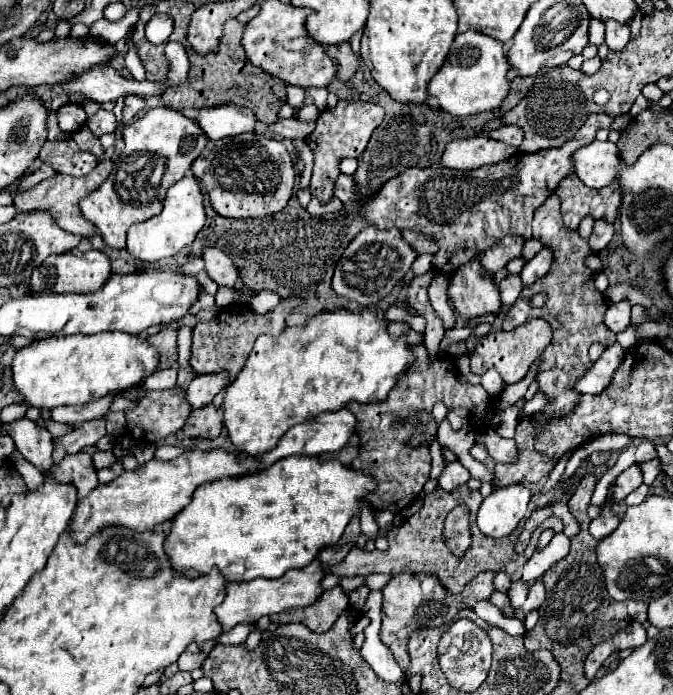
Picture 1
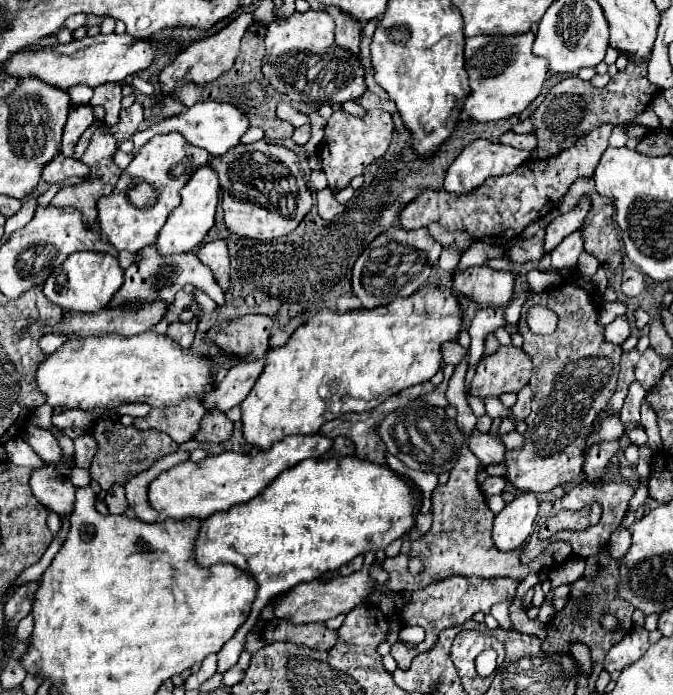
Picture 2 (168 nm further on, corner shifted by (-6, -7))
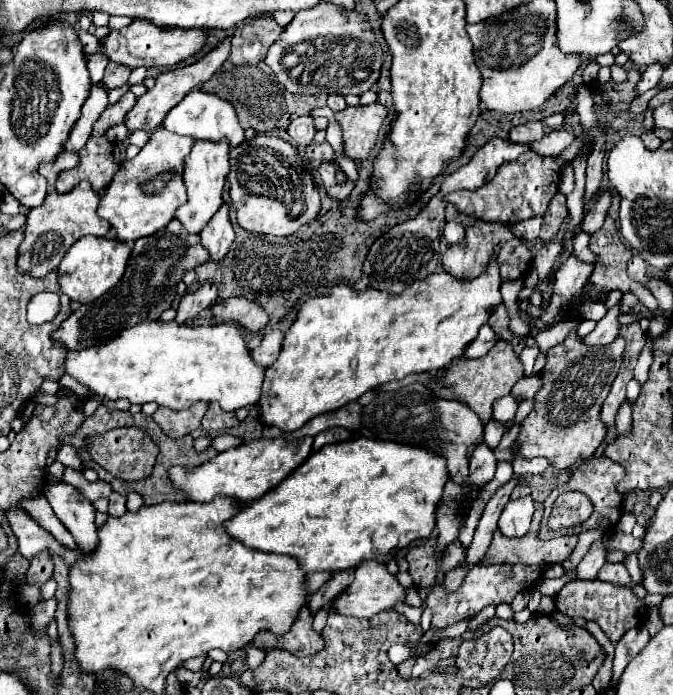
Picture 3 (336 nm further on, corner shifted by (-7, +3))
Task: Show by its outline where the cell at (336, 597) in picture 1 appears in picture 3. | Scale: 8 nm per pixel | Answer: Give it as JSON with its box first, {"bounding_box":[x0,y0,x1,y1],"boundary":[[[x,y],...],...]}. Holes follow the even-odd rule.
{"bounding_box":[252,607,324,657],"boundary":[[[304,607],[296,619],[296,623],[292,625],[292,629],[282,635],[276,637],[272,633],[258,633],[256,639],[252,641],[254,647],[258,649],[284,649],[288,653],[294,653],[296,657],[310,657],[314,653],[318,653],[324,647],[324,639],[320,633],[316,633],[312,629],[312,615],[308,611],[308,607]]]}

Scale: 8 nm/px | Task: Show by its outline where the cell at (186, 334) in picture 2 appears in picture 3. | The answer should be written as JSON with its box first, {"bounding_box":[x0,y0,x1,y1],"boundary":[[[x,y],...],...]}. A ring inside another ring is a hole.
{"bounding_box":[176,281,218,323],"boundary":[[[206,281],[194,293],[186,293],[182,297],[176,321],[184,323],[186,319],[196,317],[200,311],[204,311],[206,307],[210,307],[210,303],[214,303],[216,299],[218,299],[218,287],[214,283],[210,283],[210,281]]]}

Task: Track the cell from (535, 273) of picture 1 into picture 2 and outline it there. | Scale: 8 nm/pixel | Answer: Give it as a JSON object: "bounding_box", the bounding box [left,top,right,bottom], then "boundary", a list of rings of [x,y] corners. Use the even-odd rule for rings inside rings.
{"bounding_box":[551,231,583,271],"boundary":[[[581,231],[571,233],[567,239],[563,239],[553,251],[551,251],[551,267],[557,271],[569,269],[577,265],[577,257],[583,251],[583,241],[581,241]]]}

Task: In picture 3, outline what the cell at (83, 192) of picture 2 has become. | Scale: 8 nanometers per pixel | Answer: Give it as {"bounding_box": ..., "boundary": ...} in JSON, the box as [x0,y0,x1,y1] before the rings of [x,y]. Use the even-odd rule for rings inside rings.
{"bounding_box":[56,135,120,193],"boundary":[[[104,135],[90,137],[84,149],[78,153],[80,165],[70,171],[62,171],[56,179],[58,193],[74,189],[80,181],[90,181],[94,191],[102,191],[120,169],[120,149],[116,143],[110,143]]]}

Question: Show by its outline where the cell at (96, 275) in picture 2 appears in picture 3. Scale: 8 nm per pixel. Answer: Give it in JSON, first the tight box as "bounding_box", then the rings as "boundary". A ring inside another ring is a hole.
{"bounding_box":[58,235,132,303],"boundary":[[[84,235],[80,241],[76,241],[70,247],[70,251],[64,255],[62,263],[58,265],[58,283],[62,287],[62,293],[66,293],[72,301],[80,301],[80,303],[90,303],[90,301],[102,297],[124,275],[130,253],[132,253],[130,245],[126,245],[118,239]]]}

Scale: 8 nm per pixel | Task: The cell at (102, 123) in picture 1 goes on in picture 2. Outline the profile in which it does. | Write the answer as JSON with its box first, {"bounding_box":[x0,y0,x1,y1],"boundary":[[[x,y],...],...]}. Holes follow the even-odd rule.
{"bounding_box":[92,85,121,127],"boundary":[[[99,85],[93,89],[92,106],[101,105],[105,109],[105,123],[107,127],[113,127],[113,123],[119,123],[119,111],[121,111],[121,85]]]}

